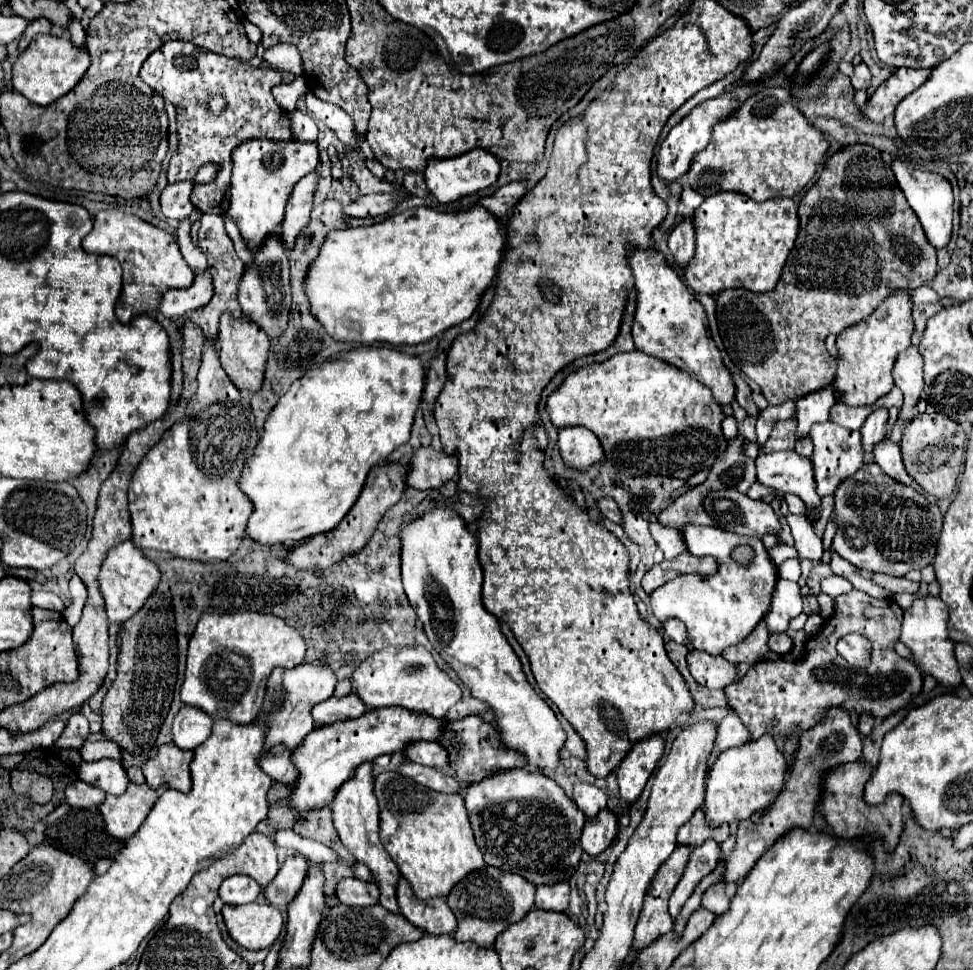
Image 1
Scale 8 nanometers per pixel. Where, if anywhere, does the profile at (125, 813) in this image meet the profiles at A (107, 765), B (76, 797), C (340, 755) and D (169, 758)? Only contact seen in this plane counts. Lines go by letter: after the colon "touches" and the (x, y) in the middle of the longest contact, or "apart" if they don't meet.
A: touches (119, 794)
B: touches (102, 802)
C: apart
D: touches (156, 788)

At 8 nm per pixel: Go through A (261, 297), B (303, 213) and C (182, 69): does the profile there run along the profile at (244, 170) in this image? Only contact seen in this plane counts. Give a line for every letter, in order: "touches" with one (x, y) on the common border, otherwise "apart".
A: touches (264, 242)
B: touches (289, 197)
C: touches (232, 161)

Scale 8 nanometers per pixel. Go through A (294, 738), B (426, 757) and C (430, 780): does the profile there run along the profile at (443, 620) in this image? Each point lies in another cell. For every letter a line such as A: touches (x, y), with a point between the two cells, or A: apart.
A: apart
B: apart
C: apart

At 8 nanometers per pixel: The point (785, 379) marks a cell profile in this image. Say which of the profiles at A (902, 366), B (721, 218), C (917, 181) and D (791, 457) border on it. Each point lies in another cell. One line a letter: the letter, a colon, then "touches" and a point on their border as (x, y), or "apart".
A: apart
B: touches (779, 275)
C: touches (902, 191)
D: apart

